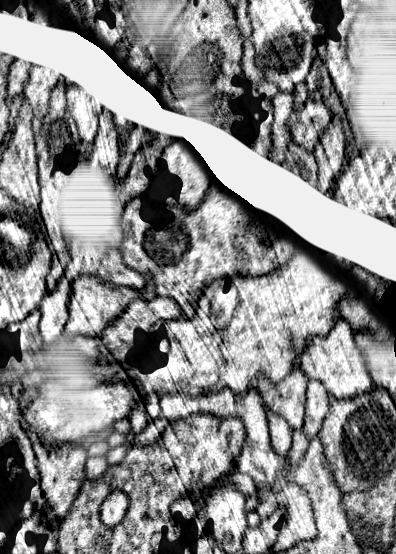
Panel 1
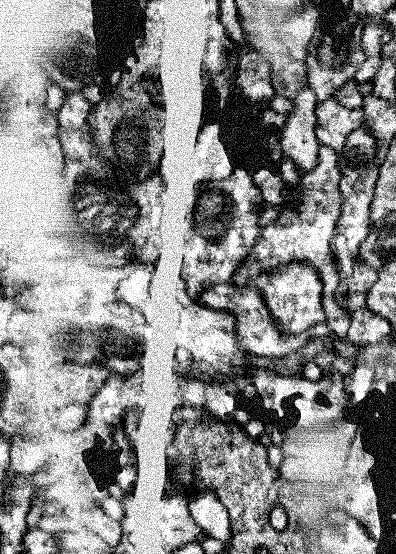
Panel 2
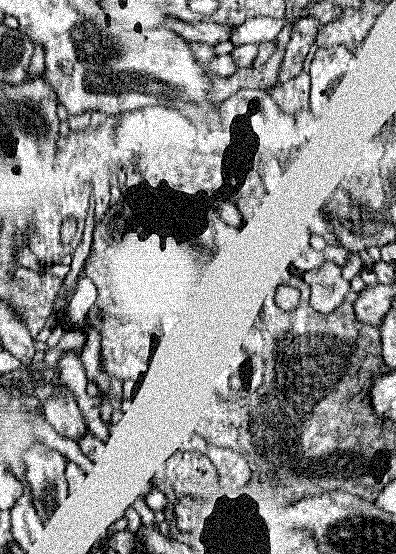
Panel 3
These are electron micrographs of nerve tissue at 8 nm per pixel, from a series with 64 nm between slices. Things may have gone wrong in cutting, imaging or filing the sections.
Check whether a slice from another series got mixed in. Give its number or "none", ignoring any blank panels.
3

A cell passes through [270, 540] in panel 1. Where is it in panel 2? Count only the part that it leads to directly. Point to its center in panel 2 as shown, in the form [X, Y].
[106, 528]

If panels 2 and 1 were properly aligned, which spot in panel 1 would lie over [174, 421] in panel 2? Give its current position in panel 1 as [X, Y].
[221, 430]

